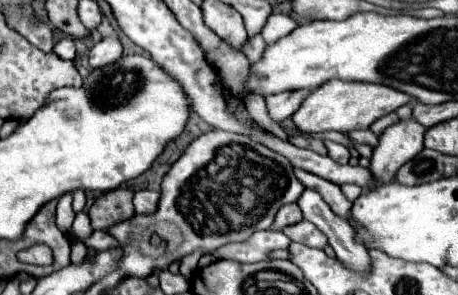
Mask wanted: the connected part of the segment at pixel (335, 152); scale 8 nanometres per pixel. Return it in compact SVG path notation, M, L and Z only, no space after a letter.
M326 140L324 144L326 144L326 148L328 148L328 156L330 156L334 162L338 162L338 164L348 164L350 152L348 152L346 146L336 144L336 142L328 142L328 140Z

